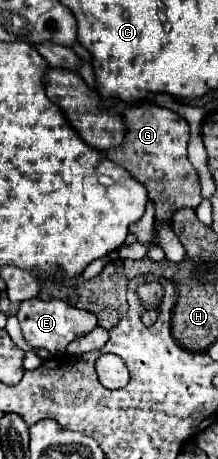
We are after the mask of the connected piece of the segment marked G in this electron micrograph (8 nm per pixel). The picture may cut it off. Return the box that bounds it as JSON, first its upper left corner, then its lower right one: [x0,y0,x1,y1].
[106,102,202,222]

